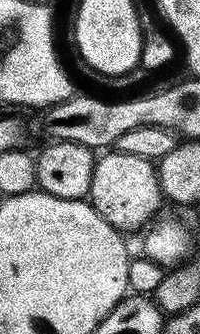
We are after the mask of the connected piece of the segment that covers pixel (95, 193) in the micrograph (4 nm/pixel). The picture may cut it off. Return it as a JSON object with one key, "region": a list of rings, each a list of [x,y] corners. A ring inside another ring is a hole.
{"region":[[[117,151],[103,152],[94,163],[88,200],[113,229],[145,230],[159,216],[158,208],[164,204],[155,162],[140,159],[140,155],[128,155]]]}

